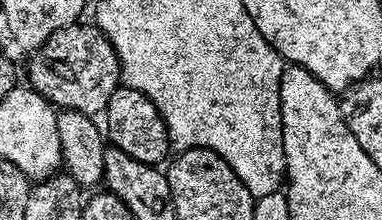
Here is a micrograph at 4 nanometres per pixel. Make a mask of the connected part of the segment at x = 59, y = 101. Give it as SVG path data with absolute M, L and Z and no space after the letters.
M74 24L59 28L39 49L32 51L28 85L61 110L78 110L90 116L100 115L121 81L121 61L115 48L96 24Z

